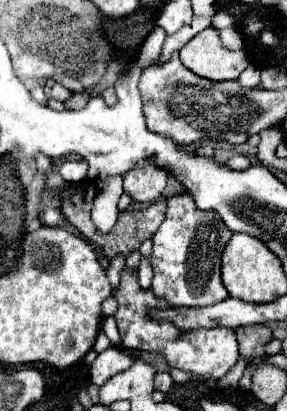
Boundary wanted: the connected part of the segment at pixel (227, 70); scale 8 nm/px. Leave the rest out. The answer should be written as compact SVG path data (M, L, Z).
M213 26L191 38L179 54L191 72L207 80L237 80L249 66L245 50L227 50Z

